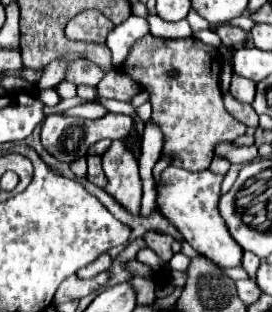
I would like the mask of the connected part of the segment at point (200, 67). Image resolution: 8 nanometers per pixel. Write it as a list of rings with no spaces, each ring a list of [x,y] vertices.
[[[151,34],[139,38],[131,48],[129,58],[125,60],[125,74],[129,74],[135,82],[139,82],[149,94],[153,104],[151,120],[157,122],[165,134],[163,152],[173,152],[173,166],[179,166],[189,172],[207,170],[211,158],[215,154],[215,146],[221,142],[231,142],[237,136],[245,134],[245,126],[231,118],[231,114],[223,106],[223,94],[219,88],[219,72],[221,72],[221,54],[217,48],[203,44],[197,38],[181,38],[181,40],[163,40]]]

